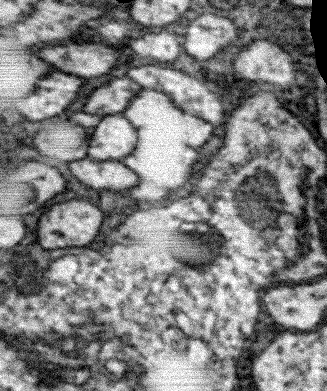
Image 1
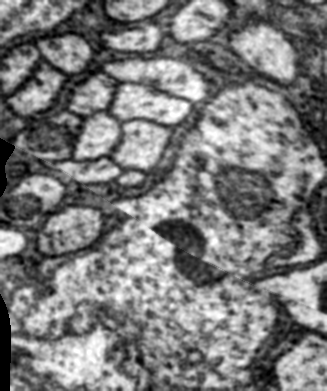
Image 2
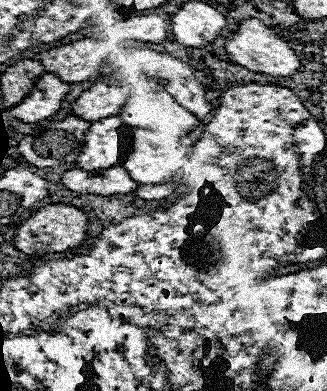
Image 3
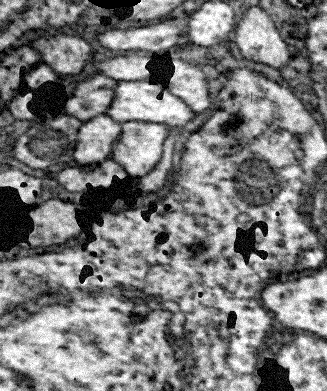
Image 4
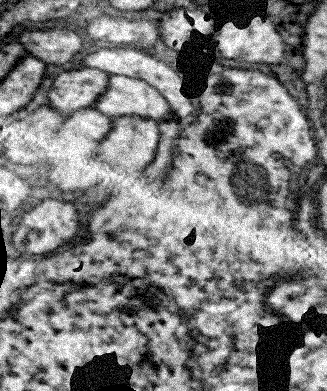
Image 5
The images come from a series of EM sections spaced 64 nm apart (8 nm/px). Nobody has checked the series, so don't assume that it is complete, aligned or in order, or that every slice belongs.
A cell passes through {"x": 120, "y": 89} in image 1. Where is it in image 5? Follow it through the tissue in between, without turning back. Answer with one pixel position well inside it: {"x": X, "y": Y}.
{"x": 74, "y": 90}

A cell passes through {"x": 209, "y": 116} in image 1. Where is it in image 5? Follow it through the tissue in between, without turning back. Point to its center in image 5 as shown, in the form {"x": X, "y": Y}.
{"x": 172, "y": 87}

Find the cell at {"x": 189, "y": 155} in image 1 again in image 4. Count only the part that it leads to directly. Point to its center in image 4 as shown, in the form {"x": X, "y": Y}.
{"x": 143, "y": 146}

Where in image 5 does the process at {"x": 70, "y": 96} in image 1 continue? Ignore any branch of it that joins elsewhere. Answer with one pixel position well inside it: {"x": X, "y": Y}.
{"x": 23, "y": 81}

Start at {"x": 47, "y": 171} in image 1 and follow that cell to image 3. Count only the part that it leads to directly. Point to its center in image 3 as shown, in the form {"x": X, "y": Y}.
{"x": 32, "y": 188}

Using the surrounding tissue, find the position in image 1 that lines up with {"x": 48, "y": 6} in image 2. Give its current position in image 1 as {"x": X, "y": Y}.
{"x": 45, "y": 14}

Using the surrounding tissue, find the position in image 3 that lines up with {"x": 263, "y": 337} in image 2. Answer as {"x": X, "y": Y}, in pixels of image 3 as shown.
{"x": 259, "y": 340}

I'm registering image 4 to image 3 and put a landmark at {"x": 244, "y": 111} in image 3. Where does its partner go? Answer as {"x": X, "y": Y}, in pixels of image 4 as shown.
{"x": 249, "y": 112}

